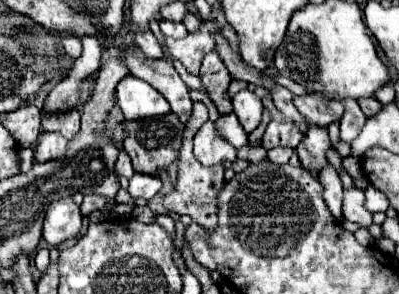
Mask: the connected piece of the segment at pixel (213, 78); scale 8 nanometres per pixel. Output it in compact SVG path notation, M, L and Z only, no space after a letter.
M216 48L204 56L202 66L200 66L200 78L202 78L202 84L206 86L206 90L210 92L210 98L214 100L218 112L220 114L232 112L232 100L228 96L228 86L232 80L230 80L230 72L224 66L222 58L218 56Z

